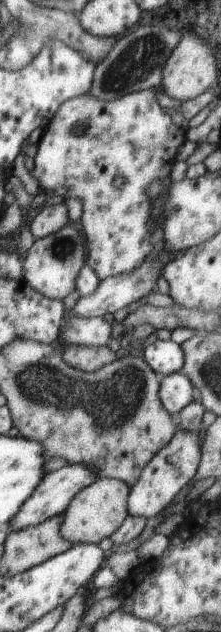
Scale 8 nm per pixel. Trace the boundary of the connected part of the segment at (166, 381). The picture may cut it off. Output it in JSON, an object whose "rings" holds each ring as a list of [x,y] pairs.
{"rings":[[[181,371],[161,377],[159,401],[170,414],[179,413],[191,401],[198,399],[197,389]]]}

